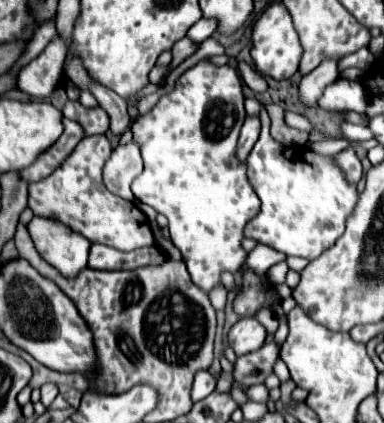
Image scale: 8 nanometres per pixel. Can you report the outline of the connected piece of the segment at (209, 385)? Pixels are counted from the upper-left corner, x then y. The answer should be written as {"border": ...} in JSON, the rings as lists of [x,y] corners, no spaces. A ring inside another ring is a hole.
{"border":[[[200,371],[194,377],[194,385],[192,385],[192,401],[200,401],[204,395],[208,395],[210,391],[214,391],[216,387],[216,379],[208,373],[208,371]]]}

